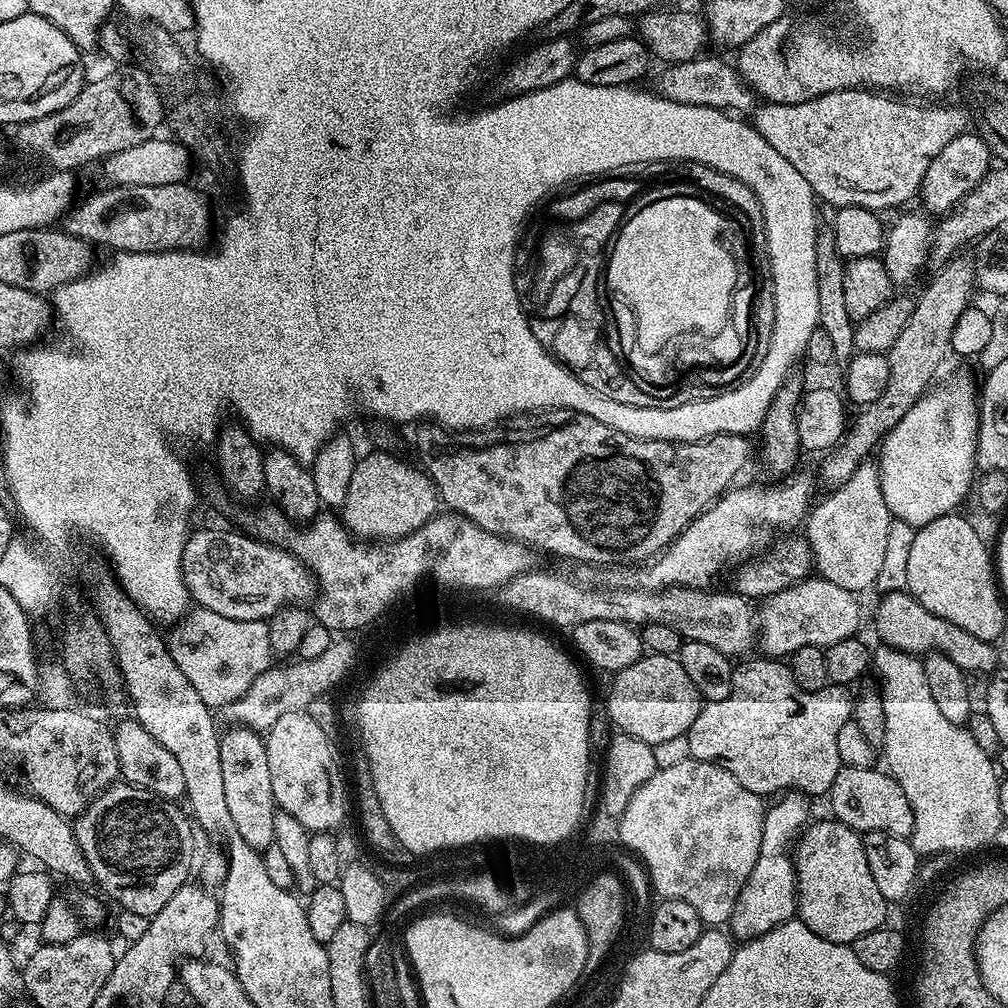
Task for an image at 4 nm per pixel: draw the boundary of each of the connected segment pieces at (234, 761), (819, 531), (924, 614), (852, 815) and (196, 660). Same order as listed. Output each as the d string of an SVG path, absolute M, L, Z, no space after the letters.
M228 730L220 737L222 787L226 790L226 806L234 821L234 834L254 851L263 854L274 844L274 814L278 810L274 786L270 786L270 762L266 758L265 737L251 730Z
M871 462L858 465L853 476L842 487L831 489L827 495L828 497L821 504L819 501L806 517L806 545L812 552L815 571L820 571L817 573L823 579L834 582L834 586L842 586L857 594L863 593L863 588L871 589L878 578L878 569L882 567L886 551L886 537L890 534L894 519L892 511L886 506L886 498L882 498L879 467Z
M907 590L886 592L879 599L880 605L876 608L876 632L884 639L881 641L887 647L896 648L899 652L911 652L917 658L930 652L941 652L965 674L992 674L997 671L996 646L993 641L974 638L974 634L962 630L962 626L954 626L954 622L946 622L946 618L938 618L938 614L930 614L930 610L919 604Z
M841 767L838 778L834 778L834 786L830 793L832 799L831 815L856 832L865 834L882 831L888 835L911 837L914 830L914 814L910 806L910 798L906 798L906 790L887 771L879 767L845 768Z
M196 606L179 617L171 628L172 633L167 633L166 636L168 652L174 658L174 662L178 662L178 670L186 674L190 686L198 690L202 702L206 702L213 710L223 709L224 705L238 699L250 688L254 678L258 678L258 674L262 674L274 660L268 626L262 620L225 618L222 614L214 614L214 610Z

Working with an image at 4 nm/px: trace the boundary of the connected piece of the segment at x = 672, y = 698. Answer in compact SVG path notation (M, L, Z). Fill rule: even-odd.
M644 654L638 662L611 677L608 716L619 731L653 746L670 738L687 736L702 707L701 691L690 680L676 656Z

